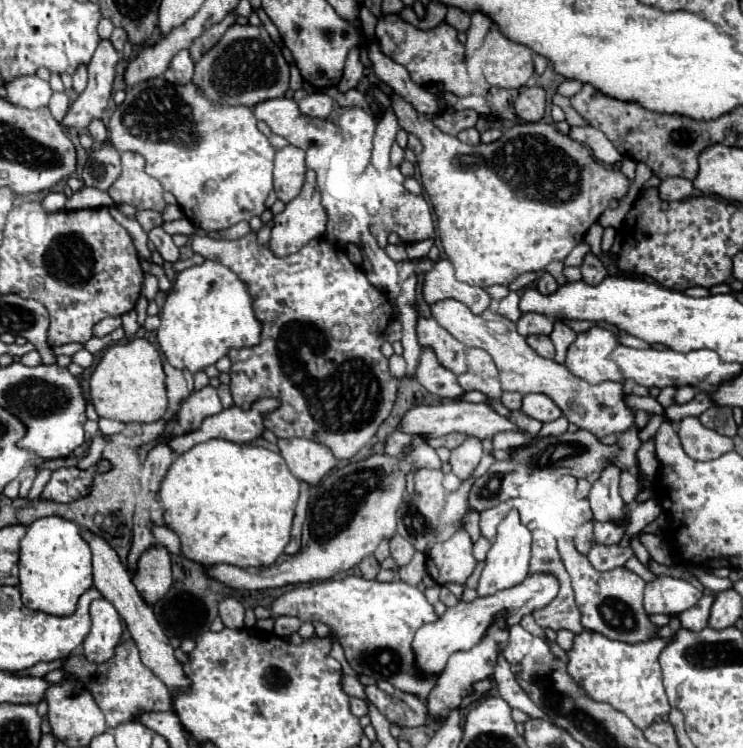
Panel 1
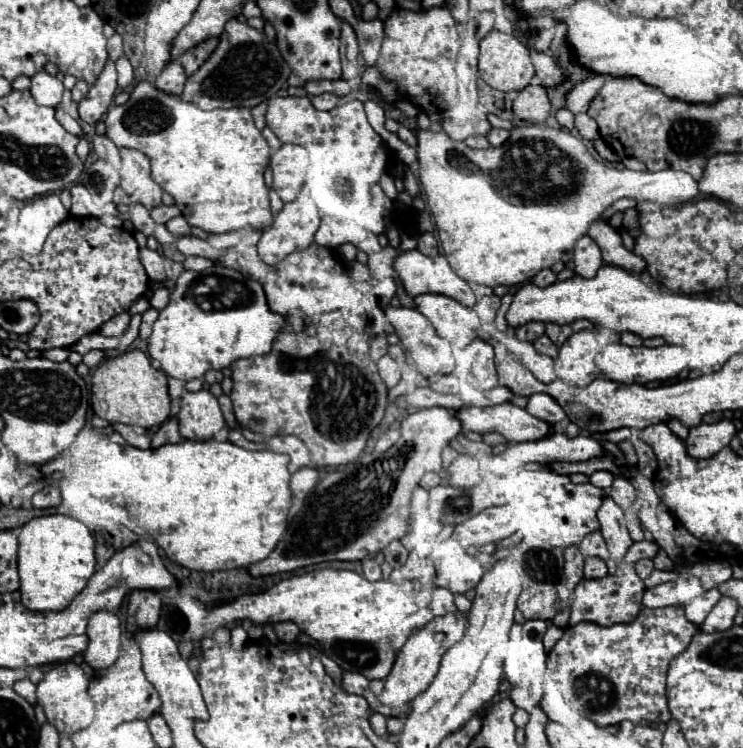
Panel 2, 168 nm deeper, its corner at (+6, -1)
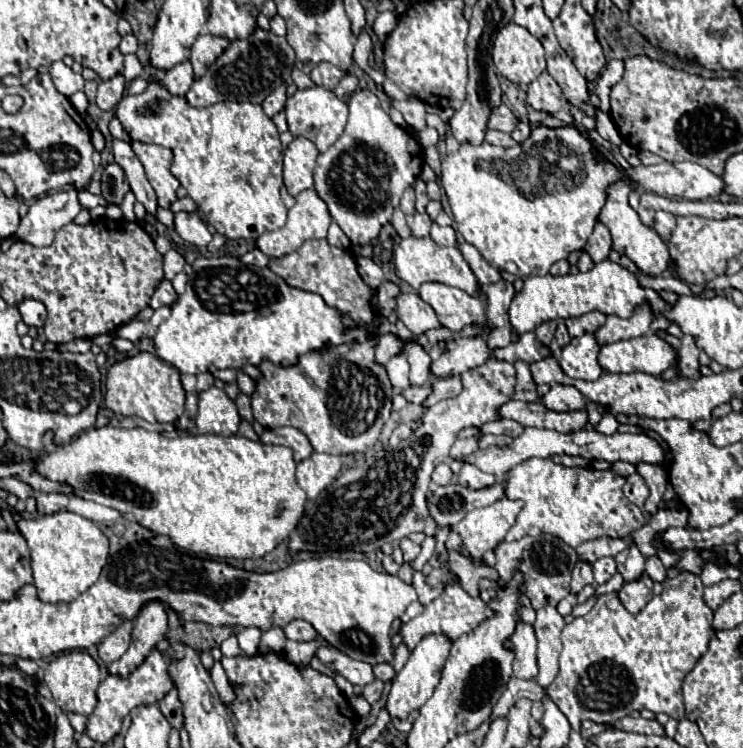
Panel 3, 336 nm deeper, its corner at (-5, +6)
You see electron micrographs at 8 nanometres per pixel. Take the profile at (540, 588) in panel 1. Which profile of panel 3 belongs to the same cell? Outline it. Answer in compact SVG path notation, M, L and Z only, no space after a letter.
M433 633L427 635L425 639L421 639L417 643L417 647L411 651L409 661L405 663L405 667L395 675L393 683L391 683L391 691L387 697L387 709L391 713L391 717L399 717L405 719L411 711L419 709L435 691L435 687L439 685L439 675L443 669L443 663L447 661L447 655L451 651L451 639L447 635L441 633Z

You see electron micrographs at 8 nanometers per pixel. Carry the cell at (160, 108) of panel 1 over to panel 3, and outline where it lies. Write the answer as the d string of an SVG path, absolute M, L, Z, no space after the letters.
M151 81L141 95L125 95L117 109L117 119L133 141L155 143L173 151L171 173L187 189L197 209L227 239L255 241L265 231L285 225L287 207L279 195L283 185L283 151L275 123L263 113L261 105L251 101L227 101L211 107L191 107L185 97L171 95L163 83Z

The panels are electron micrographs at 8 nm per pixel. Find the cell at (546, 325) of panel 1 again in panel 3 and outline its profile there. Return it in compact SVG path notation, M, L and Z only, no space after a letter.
M547 321L547 323L541 323L537 329L535 329L535 335L537 339L543 343L543 345L551 345L553 337L555 337L555 329L557 329L557 321Z

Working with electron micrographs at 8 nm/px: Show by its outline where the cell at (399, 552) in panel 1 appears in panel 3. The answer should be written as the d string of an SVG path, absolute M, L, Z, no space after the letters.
M401 539L399 547L401 547L401 551L403 551L403 559L409 561L409 563L411 563L411 561L419 555L419 551L421 551L421 547L419 547L417 543L409 541L409 539Z

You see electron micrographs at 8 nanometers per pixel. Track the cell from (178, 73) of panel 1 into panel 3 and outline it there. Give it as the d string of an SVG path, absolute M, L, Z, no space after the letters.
M183 61L179 65L175 65L173 69L167 71L165 79L163 79L163 85L173 93L173 95L179 95L179 97L185 97L189 87L193 83L193 67L189 61Z

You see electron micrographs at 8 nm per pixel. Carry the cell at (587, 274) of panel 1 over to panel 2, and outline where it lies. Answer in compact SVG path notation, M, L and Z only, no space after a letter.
M588 236L578 238L576 246L574 246L576 274L582 278L594 278L602 264L604 264L604 260L602 260L602 254L600 254L600 248L596 246L596 242Z

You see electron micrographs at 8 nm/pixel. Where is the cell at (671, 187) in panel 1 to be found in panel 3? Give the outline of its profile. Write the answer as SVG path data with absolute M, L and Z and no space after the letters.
M577 127L541 129L541 147L533 147L533 153L525 153L521 145L515 147L495 147L491 143L471 145L461 143L461 151L443 157L441 161L441 185L447 193L449 207L453 211L455 227L461 237L475 245L483 259L497 271L513 273L521 279L531 275L547 275L551 265L567 259L573 251L583 251L585 243L599 219L599 211L607 201L607 187L611 183L625 181L643 187L647 193L683 197L689 201L715 199L723 193L723 179L699 163L659 163L659 165L637 165L621 169L607 159L601 159L593 143Z

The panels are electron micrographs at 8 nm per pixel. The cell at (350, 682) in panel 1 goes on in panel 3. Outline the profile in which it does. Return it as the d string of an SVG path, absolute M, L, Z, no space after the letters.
M313 639L313 641L307 641L307 643L303 643L303 641L287 641L285 643L285 659L295 663L295 665L307 665L321 645L323 645L321 639Z

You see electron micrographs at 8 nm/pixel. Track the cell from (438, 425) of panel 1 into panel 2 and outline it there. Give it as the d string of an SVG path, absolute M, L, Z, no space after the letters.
M510 402L486 406L486 408L462 408L460 422L464 422L464 432L472 430L478 434L498 432L508 442L528 442L548 436L550 424L530 416L524 408Z

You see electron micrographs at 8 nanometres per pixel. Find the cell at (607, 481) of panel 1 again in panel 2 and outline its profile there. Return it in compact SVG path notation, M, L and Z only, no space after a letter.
M604 498L604 506L600 506L598 522L600 522L600 532L606 540L610 556L616 562L622 562L620 558L626 554L632 540L626 530L626 520L624 520L622 508L616 506L616 502L612 502L612 498Z

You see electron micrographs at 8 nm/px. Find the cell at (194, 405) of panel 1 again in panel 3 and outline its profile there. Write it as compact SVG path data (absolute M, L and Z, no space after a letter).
M209 387L199 393L199 413L197 413L197 429L199 433L215 433L215 435L235 435L239 429L239 413L235 401L227 397L227 393L219 387Z

